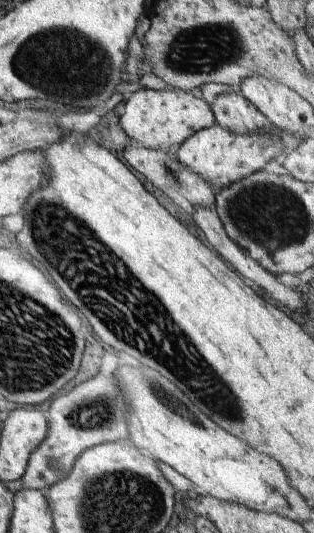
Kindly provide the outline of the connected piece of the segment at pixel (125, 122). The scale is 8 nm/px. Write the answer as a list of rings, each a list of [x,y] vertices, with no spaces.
[[[144,88],[125,96],[125,111],[119,116],[119,125],[123,131],[138,145],[152,150],[168,152],[173,146],[180,146],[195,132],[210,128],[216,124],[214,113],[204,99],[193,97],[190,92],[174,88],[173,91],[152,90]]]

